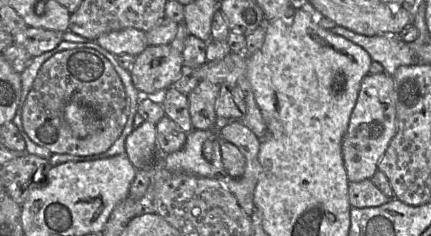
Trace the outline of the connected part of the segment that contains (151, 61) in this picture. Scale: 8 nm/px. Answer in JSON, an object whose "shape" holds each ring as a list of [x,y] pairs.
{"shape":[[[170,44],[148,46],[135,56],[129,73],[139,93],[153,94],[171,87],[184,64],[182,53]]]}

